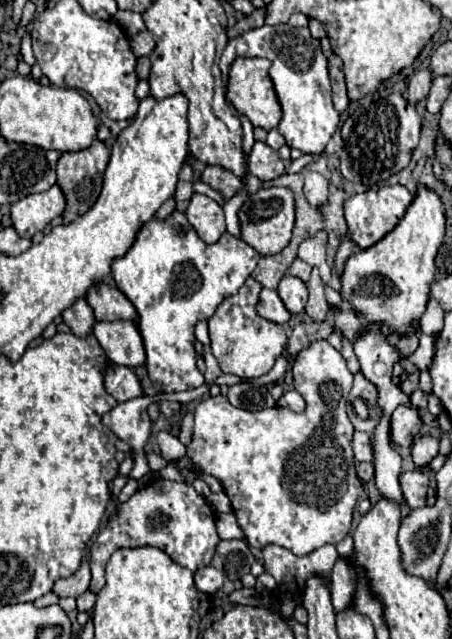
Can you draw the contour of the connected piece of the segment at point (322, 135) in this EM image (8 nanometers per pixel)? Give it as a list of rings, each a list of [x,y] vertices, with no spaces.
[[[289,24],[261,26],[229,40],[221,56],[223,84],[227,84],[227,72],[237,56],[259,56],[271,60],[271,80],[279,96],[283,118],[277,126],[289,148],[297,148],[305,154],[321,154],[339,126],[339,112],[331,102],[331,80],[327,70],[327,58],[321,52],[319,40],[313,40],[309,28],[291,28]]]

